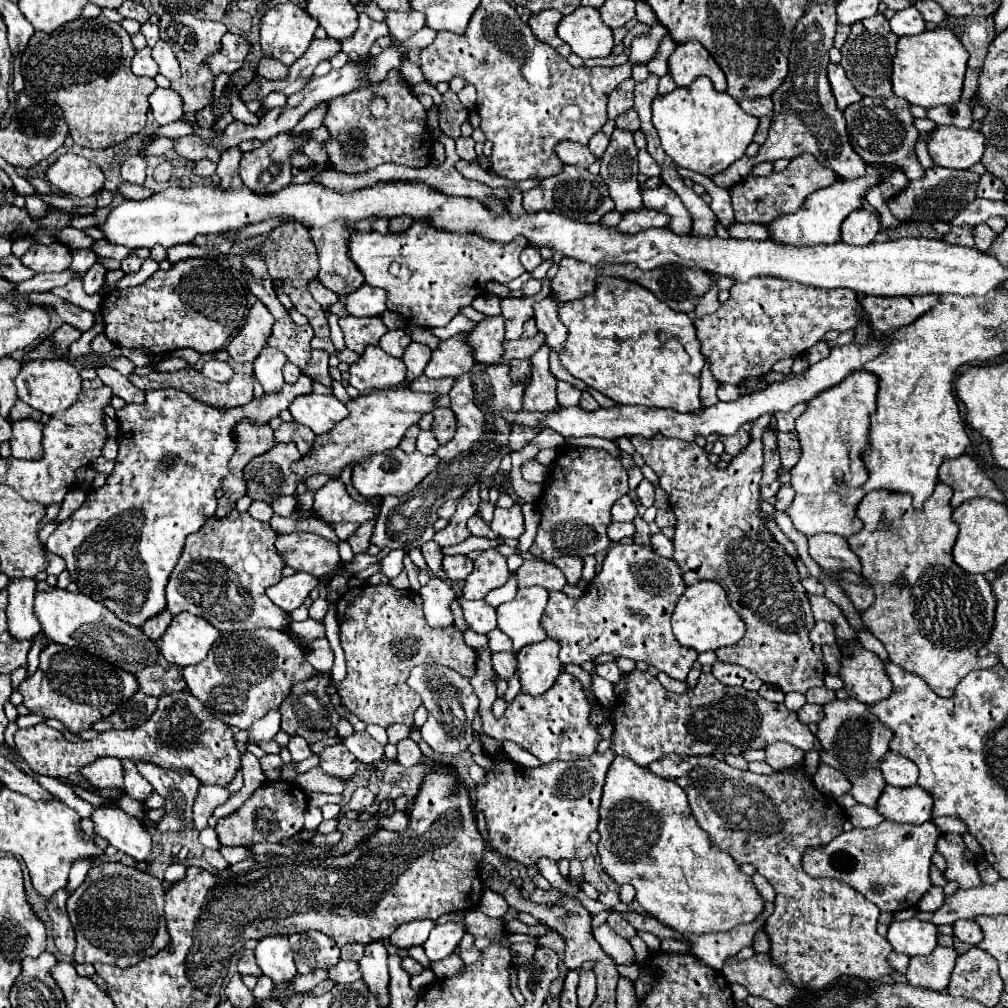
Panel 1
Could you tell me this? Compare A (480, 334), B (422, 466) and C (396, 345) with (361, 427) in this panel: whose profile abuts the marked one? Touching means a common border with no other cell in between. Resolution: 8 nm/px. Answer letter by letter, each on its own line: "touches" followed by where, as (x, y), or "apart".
A: apart
B: touches (375, 454)
C: apart

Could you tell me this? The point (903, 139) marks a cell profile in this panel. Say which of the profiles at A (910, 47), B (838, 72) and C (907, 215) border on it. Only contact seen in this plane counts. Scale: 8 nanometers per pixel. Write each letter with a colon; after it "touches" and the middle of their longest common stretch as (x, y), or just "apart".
A: touches (903, 98)
B: touches (852, 103)
C: touches (918, 177)

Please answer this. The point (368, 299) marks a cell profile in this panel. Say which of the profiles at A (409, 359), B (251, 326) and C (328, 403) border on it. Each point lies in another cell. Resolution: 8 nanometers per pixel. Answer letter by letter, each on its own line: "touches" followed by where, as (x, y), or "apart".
A: apart
B: apart
C: apart

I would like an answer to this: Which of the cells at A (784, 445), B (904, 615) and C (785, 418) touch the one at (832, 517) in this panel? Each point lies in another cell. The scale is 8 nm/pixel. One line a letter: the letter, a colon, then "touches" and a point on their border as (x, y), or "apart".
A: touches (800, 448)
B: touches (858, 517)
C: touches (800, 416)

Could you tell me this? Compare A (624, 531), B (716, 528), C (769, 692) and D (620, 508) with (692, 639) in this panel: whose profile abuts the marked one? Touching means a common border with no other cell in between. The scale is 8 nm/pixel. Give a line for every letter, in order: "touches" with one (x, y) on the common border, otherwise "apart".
A: apart
B: touches (731, 607)
C: apart
D: apart

